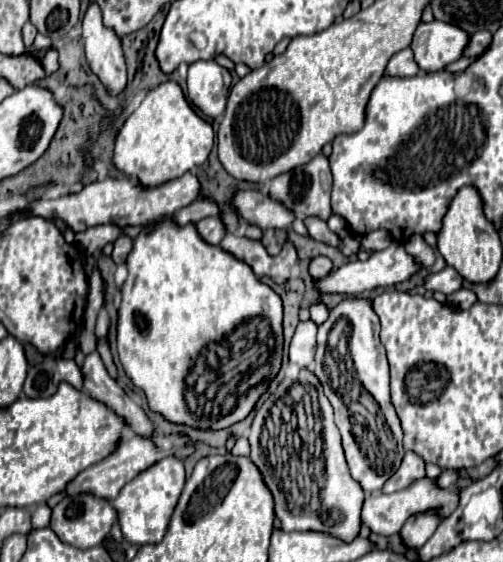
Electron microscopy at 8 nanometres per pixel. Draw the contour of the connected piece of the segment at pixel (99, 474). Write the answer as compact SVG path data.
M127 428L123 438L125 438L123 444L119 444L119 448L107 460L101 460L99 464L87 468L87 472L83 472L83 476L79 476L79 480L75 480L75 484L71 484L71 488L67 488L67 492L63 492L59 496L53 496L47 504L53 508L65 494L75 496L75 494L81 494L81 492L93 492L95 496L107 498L107 500L113 502L115 496L121 492L121 488L125 484L129 484L135 476L139 476L141 472L145 472L147 468L151 468L159 460L163 460L167 456L175 456L179 460L185 460L195 452L195 442L183 432L177 432L177 434L157 434L157 432L153 432L151 436L139 436L131 428Z

